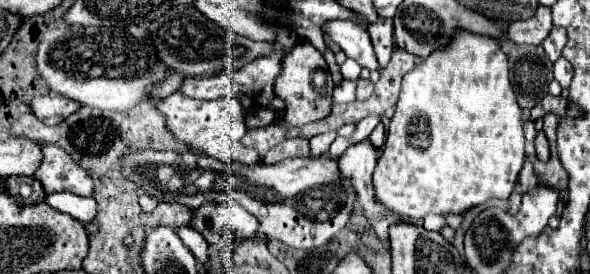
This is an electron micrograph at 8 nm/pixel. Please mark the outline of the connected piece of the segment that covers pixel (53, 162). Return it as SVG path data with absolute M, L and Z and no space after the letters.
M41 145L41 151L43 161L39 165L39 171L35 171L35 179L41 181L47 195L67 191L73 195L91 197L93 181L85 169L73 163L73 159L69 159L69 155L65 155L59 147Z

